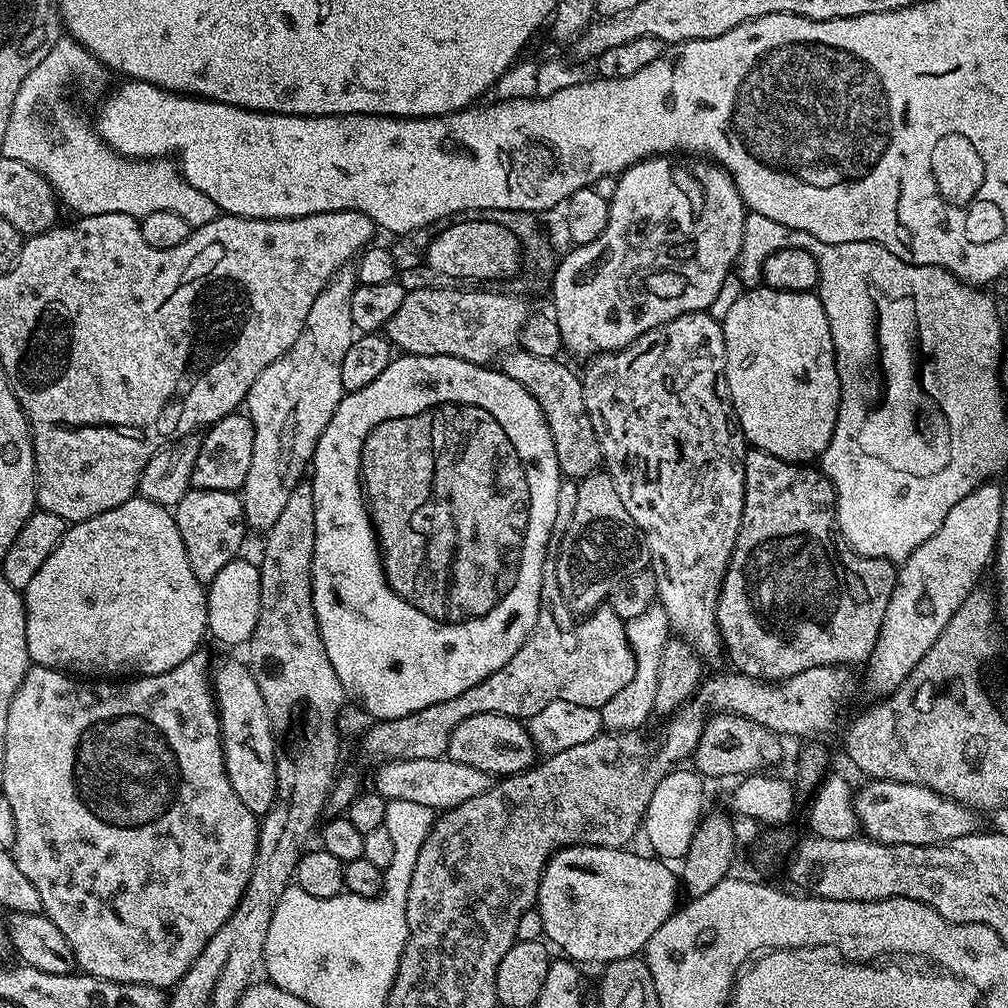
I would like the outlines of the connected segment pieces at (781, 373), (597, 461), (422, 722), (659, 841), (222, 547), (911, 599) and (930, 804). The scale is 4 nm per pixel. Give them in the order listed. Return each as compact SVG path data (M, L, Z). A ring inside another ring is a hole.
M757 286L744 290L722 321L724 329L724 377L728 383L728 395L732 397L732 409L736 411L736 420L740 423L745 441L751 447L762 450L766 454L774 454L774 458L782 458L791 464L811 465L824 455L826 446L830 446L830 438L834 434L834 426L838 418L840 405L840 379L836 369L836 351L830 334L830 322L826 322L826 310L822 310L822 302L815 291L783 292L767 286Z
M509 350L500 357L498 368L514 378L514 382L521 384L538 402L546 418L550 438L554 438L554 454L558 454L561 477L579 482L601 471L604 455L598 434L594 434L594 422L590 422L590 414L586 410L584 381L577 373L575 376L561 360L539 357L523 350Z
M550 550L544 559L542 566L542 590L540 591L540 609L538 610L538 622L534 630L526 638L526 642L502 666L502 670L494 670L478 686L470 686L458 698L450 698L446 702L434 702L434 706L426 706L426 710L418 710L414 714L406 714L406 718L396 718L377 721L367 732L364 738L364 750L370 755L384 762L390 760L413 760L414 758L430 758L439 760L447 753L450 734L454 734L454 726L458 722L466 722L466 718L474 718L474 714L502 714L527 718L538 714L550 702L574 702L574 706L586 706L587 708L601 708L626 682L634 678L634 654L630 650L628 642L628 630L626 622L609 606L601 606L587 613L583 618L577 618L566 606L562 598L562 590L558 590L558 578L556 577L556 552Z
M677 766L665 774L658 786L654 786L654 798L650 798L650 806L646 806L642 832L648 835L648 844L653 848L649 849L659 859L679 861L690 850L690 842L706 812L704 784L705 777L699 772L688 766Z
M191 487L176 503L174 515L178 534L182 534L182 542L186 546L186 558L190 558L190 570L194 570L194 578L211 582L214 574L219 574L226 562L241 555L246 525L244 507L237 493Z
M996 482L979 484L962 502L951 508L950 514L918 550L914 550L899 565L896 573L896 585L890 594L890 602L886 602L886 618L882 618L882 630L878 630L878 642L874 642L874 650L868 655L864 672L864 688L872 698L883 698L890 695L895 688L926 658L926 650L938 642L938 634L946 630L946 622L954 618L954 610L962 606L962 602L971 592L977 591L980 575L984 567L989 567L995 557L996 544L1000 541L1000 523L1002 522L1002 498L1005 489L1000 489Z
M869 779L868 784L857 787L852 805L856 811L859 831L869 840L883 844L945 844L954 838L968 836L977 831L977 813L973 809L940 796L921 784L907 784L897 780Z

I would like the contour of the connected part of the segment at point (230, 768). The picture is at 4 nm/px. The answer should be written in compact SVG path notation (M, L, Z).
M228 660L217 668L215 665L210 683L216 698L216 712L220 715L220 737L230 786L234 786L238 802L262 818L276 801L276 736L272 733L270 714L266 714L266 702L262 702L258 682L254 682L247 663Z

